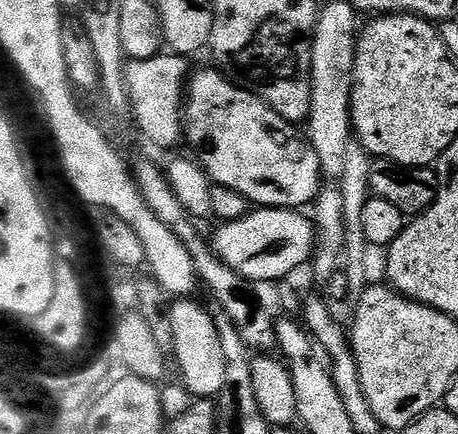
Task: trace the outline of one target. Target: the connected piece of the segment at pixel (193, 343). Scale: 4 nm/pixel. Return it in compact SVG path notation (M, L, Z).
M178 298L170 305L175 350L173 359L178 359L182 371L181 383L194 398L214 398L224 386L224 350L220 350L220 334L212 322L209 311L201 308L194 298Z

